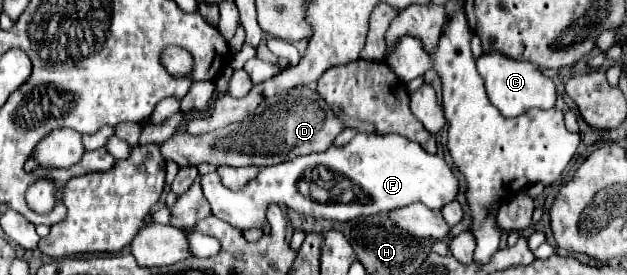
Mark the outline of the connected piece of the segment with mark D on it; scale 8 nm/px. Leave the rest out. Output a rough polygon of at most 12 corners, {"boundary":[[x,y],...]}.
{"boundary":[[310,86],[242,122],[160,144],[178,166],[324,152],[344,122]]}

